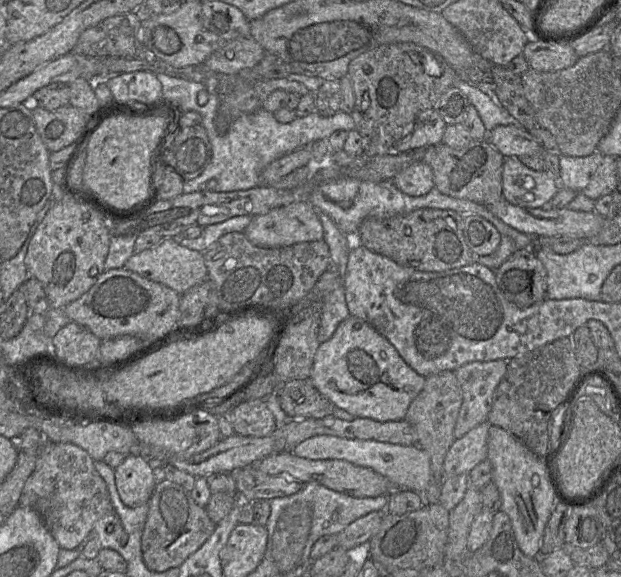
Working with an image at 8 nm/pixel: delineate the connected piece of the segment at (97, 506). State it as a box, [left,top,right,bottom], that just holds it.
[19,442,114,550]

